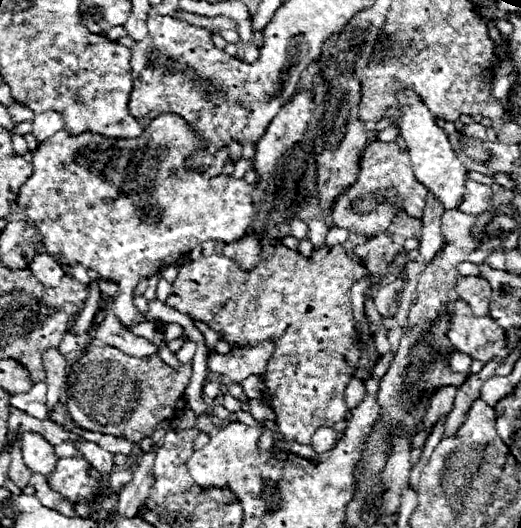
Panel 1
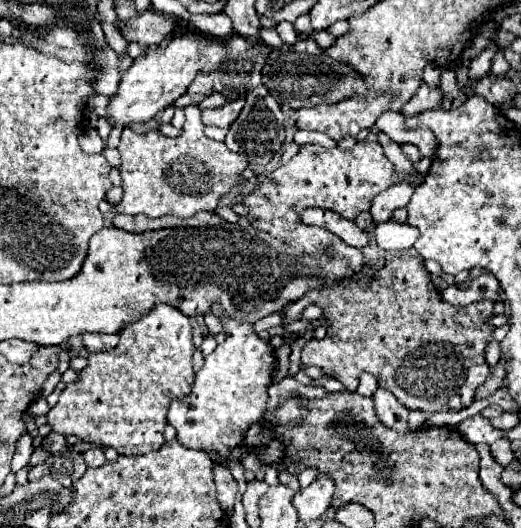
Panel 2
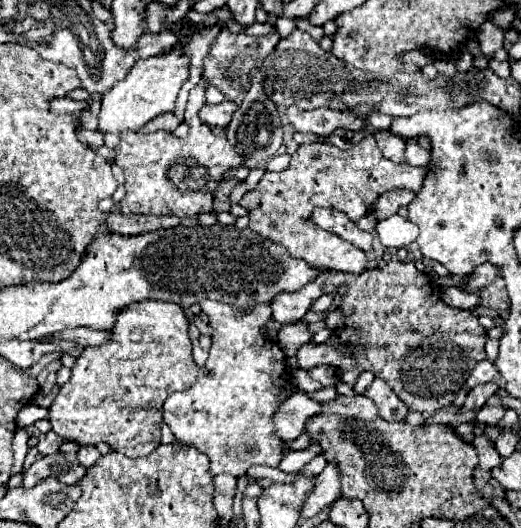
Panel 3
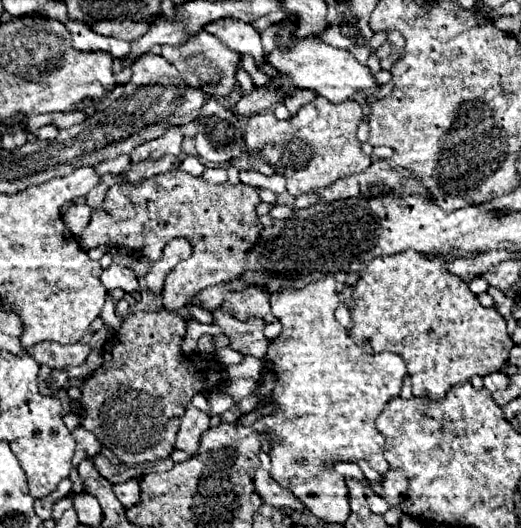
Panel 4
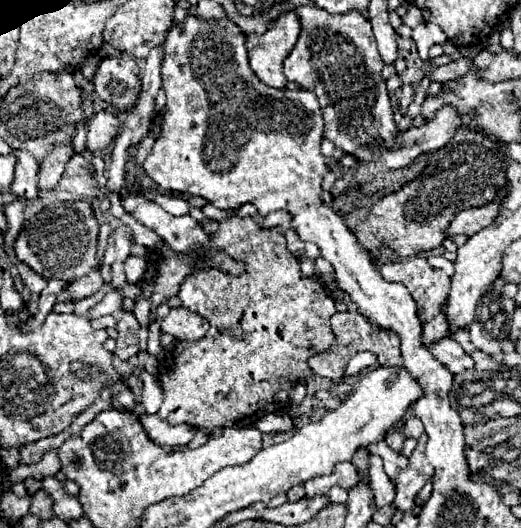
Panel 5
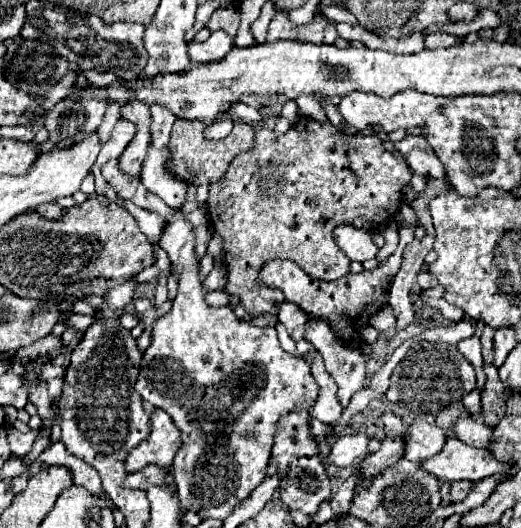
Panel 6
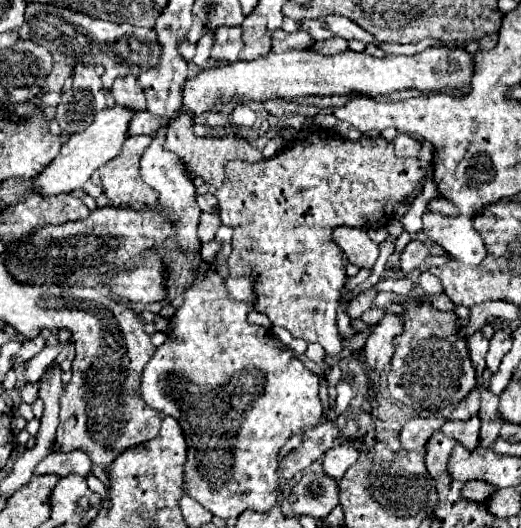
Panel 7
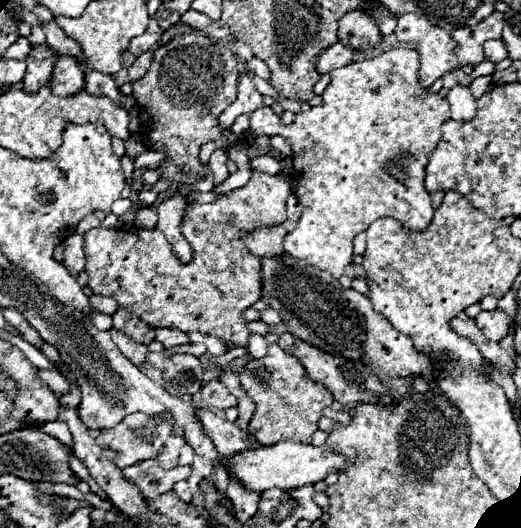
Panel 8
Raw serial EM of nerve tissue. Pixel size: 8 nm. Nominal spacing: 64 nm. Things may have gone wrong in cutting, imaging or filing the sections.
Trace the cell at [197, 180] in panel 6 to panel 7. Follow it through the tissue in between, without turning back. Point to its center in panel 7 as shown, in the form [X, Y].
[206, 158]

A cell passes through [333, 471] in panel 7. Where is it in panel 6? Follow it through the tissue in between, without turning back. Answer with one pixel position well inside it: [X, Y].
[346, 449]

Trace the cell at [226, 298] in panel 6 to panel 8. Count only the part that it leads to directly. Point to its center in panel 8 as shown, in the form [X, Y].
[266, 241]

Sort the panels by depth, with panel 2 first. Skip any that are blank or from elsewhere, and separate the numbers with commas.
2, 3, 4, 8, 1, 7, 5, 6

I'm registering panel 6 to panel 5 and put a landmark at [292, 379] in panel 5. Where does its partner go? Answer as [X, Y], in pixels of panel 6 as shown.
[283, 147]

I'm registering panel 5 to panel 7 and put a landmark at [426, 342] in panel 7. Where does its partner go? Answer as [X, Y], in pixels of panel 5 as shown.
[78, 266]

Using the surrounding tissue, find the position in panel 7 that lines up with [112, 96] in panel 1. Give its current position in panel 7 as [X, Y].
[150, 459]

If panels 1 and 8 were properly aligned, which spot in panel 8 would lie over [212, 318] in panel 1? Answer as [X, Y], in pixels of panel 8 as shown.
[227, 200]

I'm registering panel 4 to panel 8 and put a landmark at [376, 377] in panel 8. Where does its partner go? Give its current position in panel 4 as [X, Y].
[405, 194]

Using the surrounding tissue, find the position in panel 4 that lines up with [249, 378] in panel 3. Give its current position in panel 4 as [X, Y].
[310, 367]

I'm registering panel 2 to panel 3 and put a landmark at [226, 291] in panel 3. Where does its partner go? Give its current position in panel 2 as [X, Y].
[226, 291]

